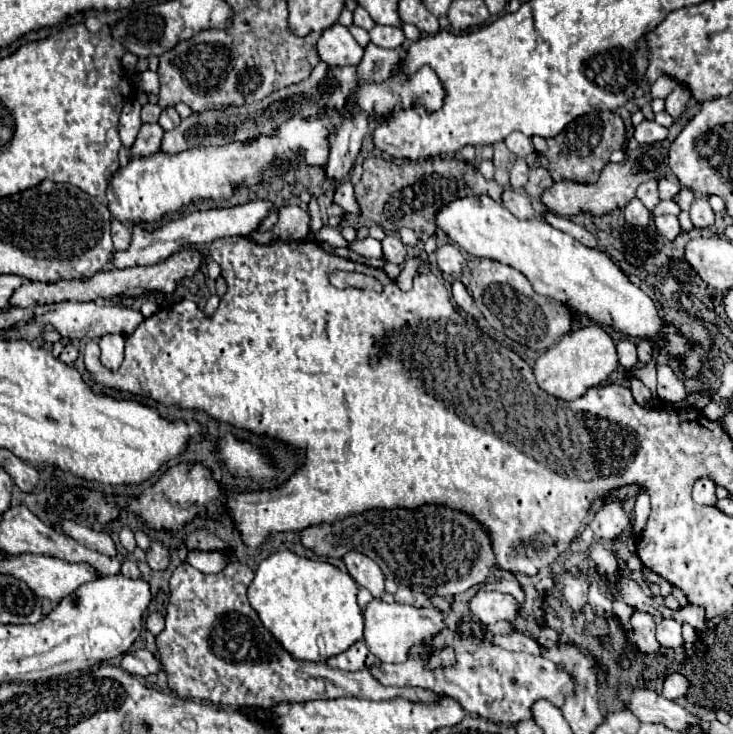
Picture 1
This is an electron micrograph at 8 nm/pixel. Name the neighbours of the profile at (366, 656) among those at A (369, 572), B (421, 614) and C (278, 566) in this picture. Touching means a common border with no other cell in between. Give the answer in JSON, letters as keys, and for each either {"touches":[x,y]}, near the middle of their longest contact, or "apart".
{"A":"apart","B":{"touches":[369,650]},"C":{"touches":[343,650]}}

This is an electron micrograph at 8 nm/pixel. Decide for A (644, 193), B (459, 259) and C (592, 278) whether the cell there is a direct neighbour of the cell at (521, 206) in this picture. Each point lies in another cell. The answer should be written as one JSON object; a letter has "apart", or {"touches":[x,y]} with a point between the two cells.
{"A":"apart","B":"apart","C":{"touches":[515,214]}}

